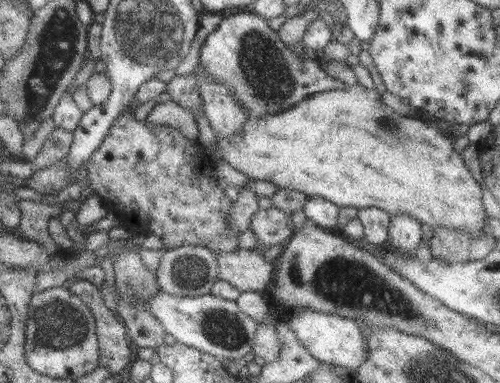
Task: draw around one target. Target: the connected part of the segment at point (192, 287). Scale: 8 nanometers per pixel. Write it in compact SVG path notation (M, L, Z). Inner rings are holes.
M184 245L162 251L156 270L157 285L165 293L180 296L201 296L209 293L218 277L214 252L203 246Z

